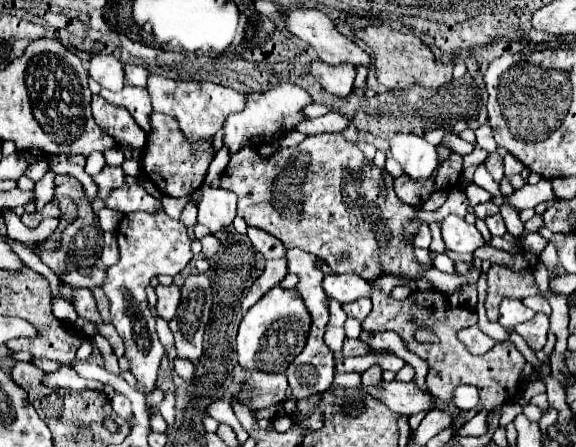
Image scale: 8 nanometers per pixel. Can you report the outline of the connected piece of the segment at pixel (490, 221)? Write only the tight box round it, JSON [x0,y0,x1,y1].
[485,214,507,236]

